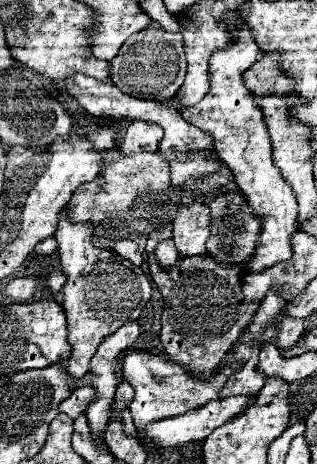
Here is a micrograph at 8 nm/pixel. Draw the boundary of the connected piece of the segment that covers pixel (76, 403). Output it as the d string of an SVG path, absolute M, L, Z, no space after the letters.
M75 387L71 391L71 395L59 403L59 411L69 415L71 419L75 419L79 413L83 413L87 409L93 393L95 391L91 387Z

